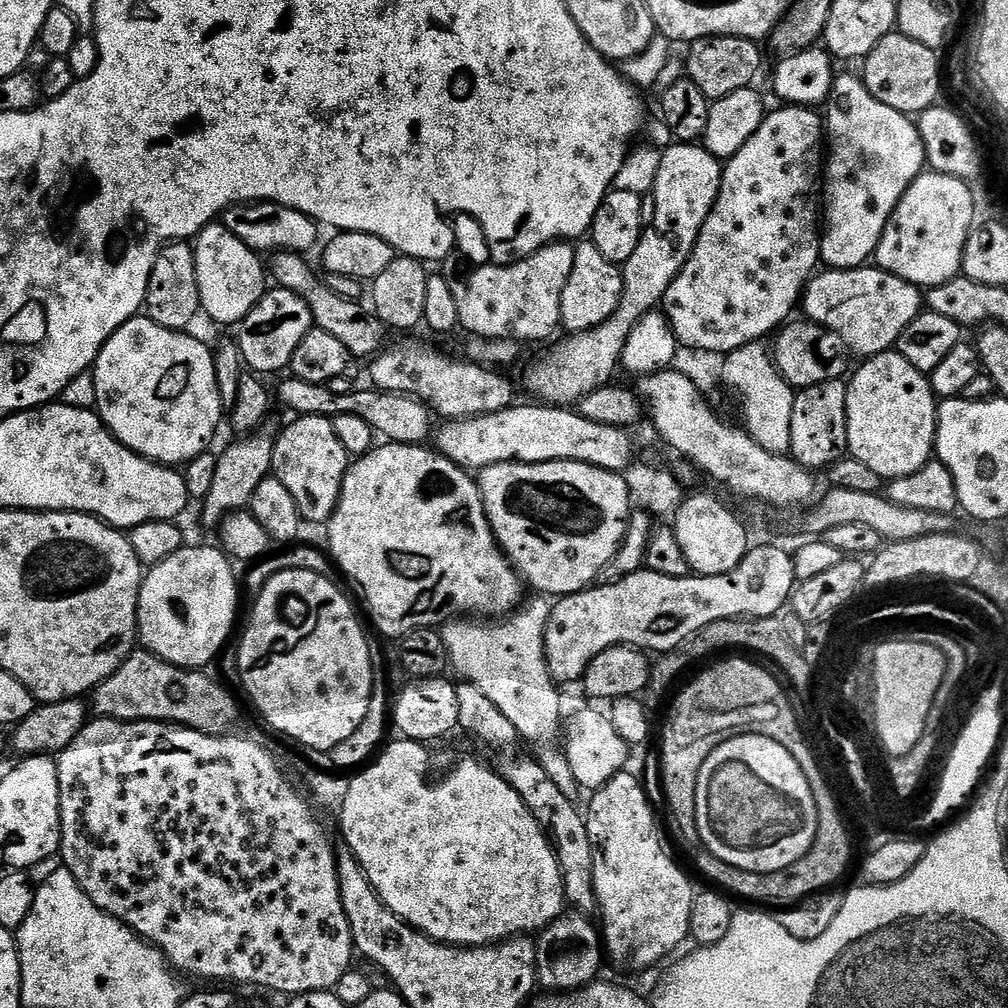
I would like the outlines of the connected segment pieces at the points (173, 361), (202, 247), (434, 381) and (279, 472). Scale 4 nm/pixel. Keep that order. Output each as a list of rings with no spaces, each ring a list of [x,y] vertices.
[[[137,314],[127,320],[104,344],[94,365],[96,377],[95,411],[105,428],[121,444],[145,456],[154,464],[184,466],[189,460],[209,451],[216,427],[220,424],[219,386],[215,376],[213,349],[205,341],[189,336],[187,331],[163,328],[147,315]]]
[[[222,222],[207,224],[194,238],[198,294],[203,315],[209,316],[216,326],[239,325],[250,310],[261,300],[266,291],[266,264],[259,260],[253,249],[248,248]]]
[[[404,344],[401,348],[389,347],[371,361],[372,380],[381,392],[400,392],[403,396],[412,396],[428,405],[437,417],[448,420],[466,420],[469,416],[485,416],[491,412],[501,412],[503,408],[513,407],[516,392],[508,380],[499,376],[499,371],[483,364],[474,364],[467,359],[451,360],[432,348],[423,348],[420,344]]]
[[[300,416],[284,433],[274,440],[272,466],[275,476],[282,486],[294,494],[298,510],[305,521],[323,525],[332,519],[332,513],[344,485],[344,475],[350,467],[350,457],[346,446],[338,442],[334,426],[327,416]]]

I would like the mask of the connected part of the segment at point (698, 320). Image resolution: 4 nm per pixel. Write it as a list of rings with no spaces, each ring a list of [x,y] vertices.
[[[780,107],[784,108],[778,109],[777,112],[769,111],[765,115],[762,126],[758,126],[758,130],[752,135],[750,142],[746,142],[746,146],[742,146],[742,150],[738,150],[738,154],[734,154],[723,165],[720,174],[718,198],[714,202],[714,206],[710,210],[710,214],[698,234],[696,245],[690,254],[690,258],[684,263],[684,269],[676,275],[674,282],[670,286],[670,290],[666,290],[662,301],[662,311],[668,317],[670,326],[674,330],[677,345],[727,354],[747,344],[755,344],[763,341],[765,339],[763,336],[767,332],[769,334],[775,333],[791,317],[788,315],[795,308],[797,311],[798,305],[801,303],[804,295],[804,290],[807,288],[809,280],[812,279],[814,273],[817,271],[816,264],[819,265],[821,263],[822,204],[818,199],[818,189],[822,184],[822,165],[826,160],[826,124],[822,119],[821,113],[820,116],[816,113],[819,111],[815,107]]]

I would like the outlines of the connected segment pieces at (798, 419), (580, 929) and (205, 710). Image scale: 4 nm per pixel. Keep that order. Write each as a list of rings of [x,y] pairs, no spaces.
[[[843,379],[822,382],[818,386],[801,388],[792,400],[790,414],[790,442],[788,443],[792,459],[809,470],[827,469],[836,461],[845,458],[848,452],[848,385]]]
[[[568,910],[539,933],[536,944],[536,982],[545,993],[585,988],[601,975],[602,936],[597,925],[595,928],[592,922],[580,912]]]
[[[136,650],[118,671],[96,685],[92,708],[100,718],[125,722],[155,720],[220,734],[235,718],[236,704],[228,697],[227,690],[219,688],[206,673],[195,668],[179,668],[147,650]]]

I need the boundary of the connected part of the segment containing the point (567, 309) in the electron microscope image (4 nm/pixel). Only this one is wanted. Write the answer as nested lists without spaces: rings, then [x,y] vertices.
[[[590,242],[580,243],[575,245],[574,270],[570,270],[566,290],[562,290],[560,322],[563,331],[568,334],[589,332],[602,322],[606,322],[606,318],[610,318],[614,314],[614,310],[618,310],[624,289],[623,271],[606,258],[602,258],[598,246],[594,246]]]

